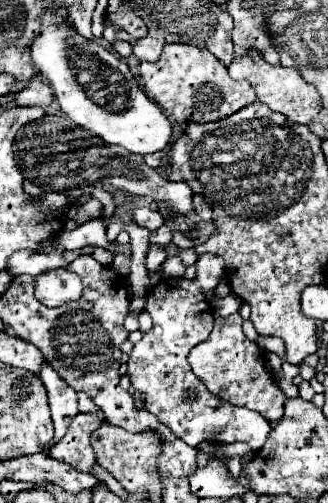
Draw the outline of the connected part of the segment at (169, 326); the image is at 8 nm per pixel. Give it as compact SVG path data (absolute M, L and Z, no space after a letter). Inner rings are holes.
M203 253L197 261L195 281L189 281L185 277L161 279L149 291L145 311L153 319L153 329L147 331L143 339L135 343L133 351L129 353L131 359L127 363L127 375L133 391L143 395L145 409L153 413L161 423L165 423L187 445L197 447L201 441L209 443L245 441L255 451L259 451L259 447L263 447L271 431L269 421L257 411L225 403L217 395L209 393L207 387L201 383L201 379L195 377L195 373L191 371L191 365L187 363L189 351L197 343L205 341L213 329L213 311L201 291L217 287L223 275L225 275L223 259L213 253ZM189 391L195 393L197 399L189 401L187 399Z

